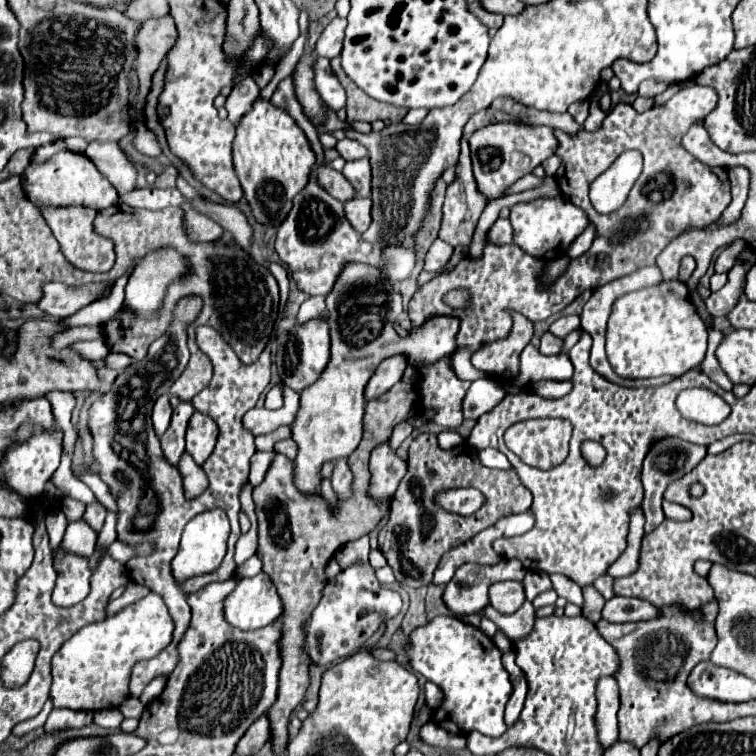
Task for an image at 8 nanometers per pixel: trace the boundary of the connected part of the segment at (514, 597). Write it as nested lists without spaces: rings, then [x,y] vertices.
[[[496,582],[490,586],[490,604],[500,614],[514,614],[524,600],[522,582]]]

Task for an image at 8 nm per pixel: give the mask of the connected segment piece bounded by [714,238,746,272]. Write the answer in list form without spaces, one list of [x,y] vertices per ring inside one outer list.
[[[740,238],[740,240],[734,240],[734,244],[728,244],[728,246],[718,254],[718,258],[716,258],[716,262],[714,262],[714,270],[716,270],[716,272],[730,272],[730,270],[734,268],[734,264],[736,264],[738,256],[740,256],[744,250],[746,250],[746,242],[742,242],[742,238]]]

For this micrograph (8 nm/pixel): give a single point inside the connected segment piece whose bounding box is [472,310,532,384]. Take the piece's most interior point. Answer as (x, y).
(500, 358)

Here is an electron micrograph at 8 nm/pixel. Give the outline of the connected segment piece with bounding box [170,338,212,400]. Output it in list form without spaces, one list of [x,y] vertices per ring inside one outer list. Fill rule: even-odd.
[[[194,338],[194,360],[186,366],[184,374],[172,384],[172,394],[176,394],[180,400],[194,398],[202,388],[208,386],[212,378],[212,364],[208,356],[198,348]]]

